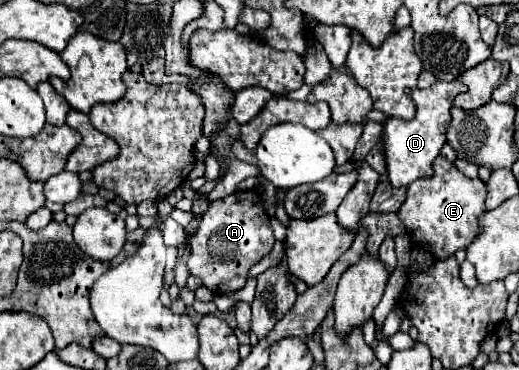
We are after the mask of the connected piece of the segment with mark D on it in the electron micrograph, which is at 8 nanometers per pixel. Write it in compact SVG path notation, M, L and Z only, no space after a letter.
M436 82L432 88L426 90L412 90L412 100L416 104L416 116L412 120L398 120L388 118L382 132L382 152L386 162L386 174L394 188L408 186L410 182L430 176L432 162L440 154L440 148L446 144L446 128L450 124L450 108L454 104L456 94L464 92L466 88L460 82Z

